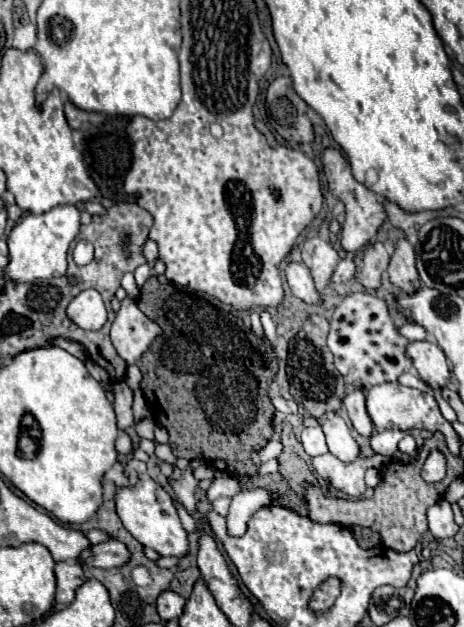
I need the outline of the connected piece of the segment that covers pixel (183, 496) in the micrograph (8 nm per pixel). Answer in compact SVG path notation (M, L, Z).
M186 468L184 474L182 474L182 480L180 480L180 482L170 482L170 486L174 488L174 494L180 498L182 506L184 506L188 512L194 512L194 508L196 508L194 490L196 490L196 486L198 486L198 480L192 476L192 470Z

